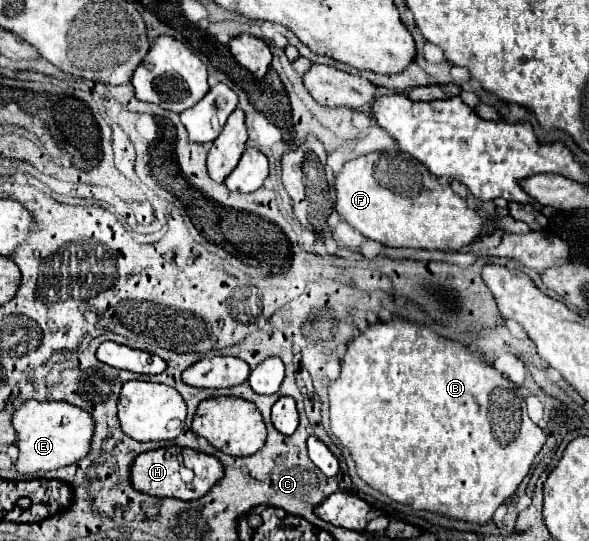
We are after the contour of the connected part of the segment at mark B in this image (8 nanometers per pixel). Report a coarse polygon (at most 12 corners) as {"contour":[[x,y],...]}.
{"contour":[[393,318],[329,384],[357,476],[487,524],[545,444],[515,384]]}

